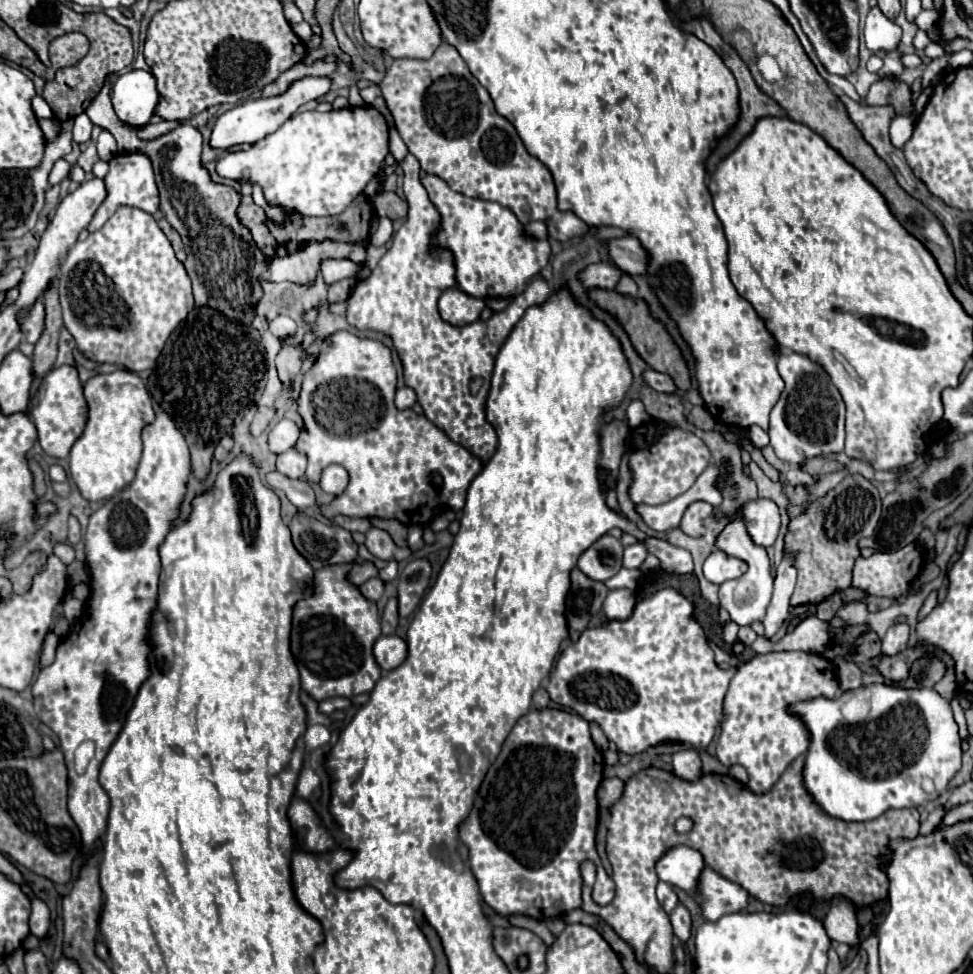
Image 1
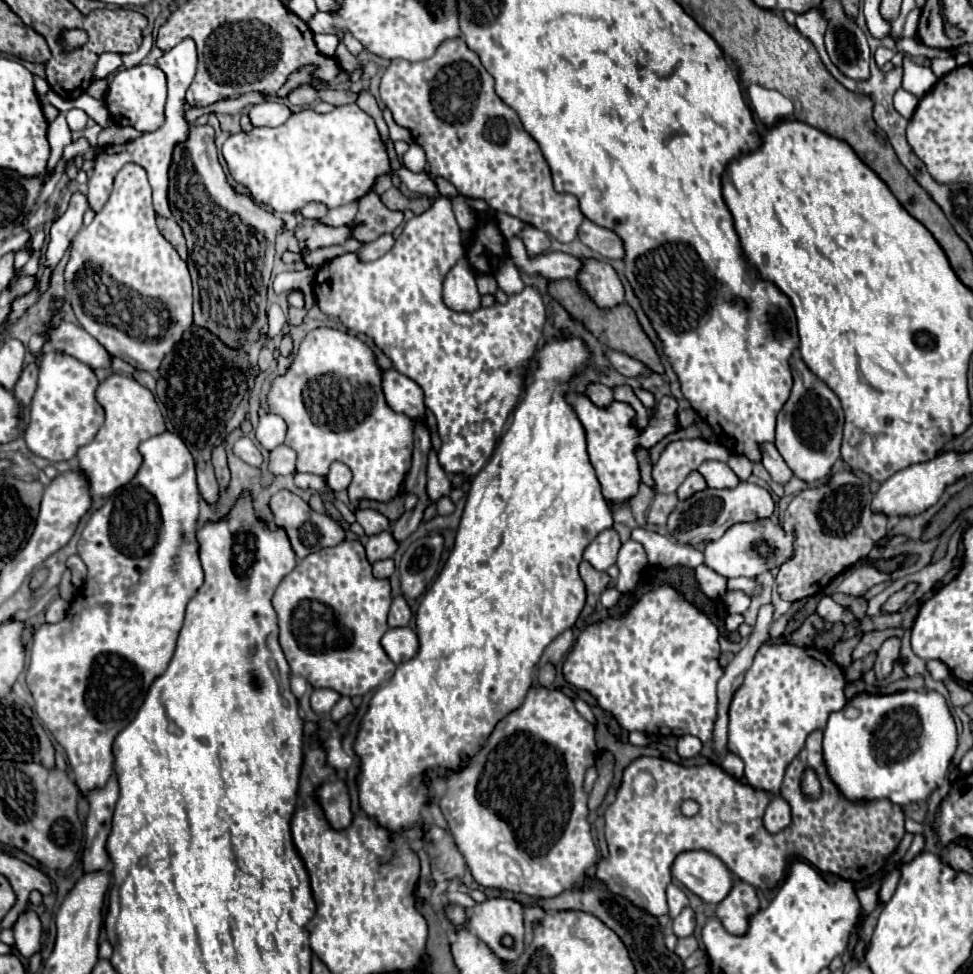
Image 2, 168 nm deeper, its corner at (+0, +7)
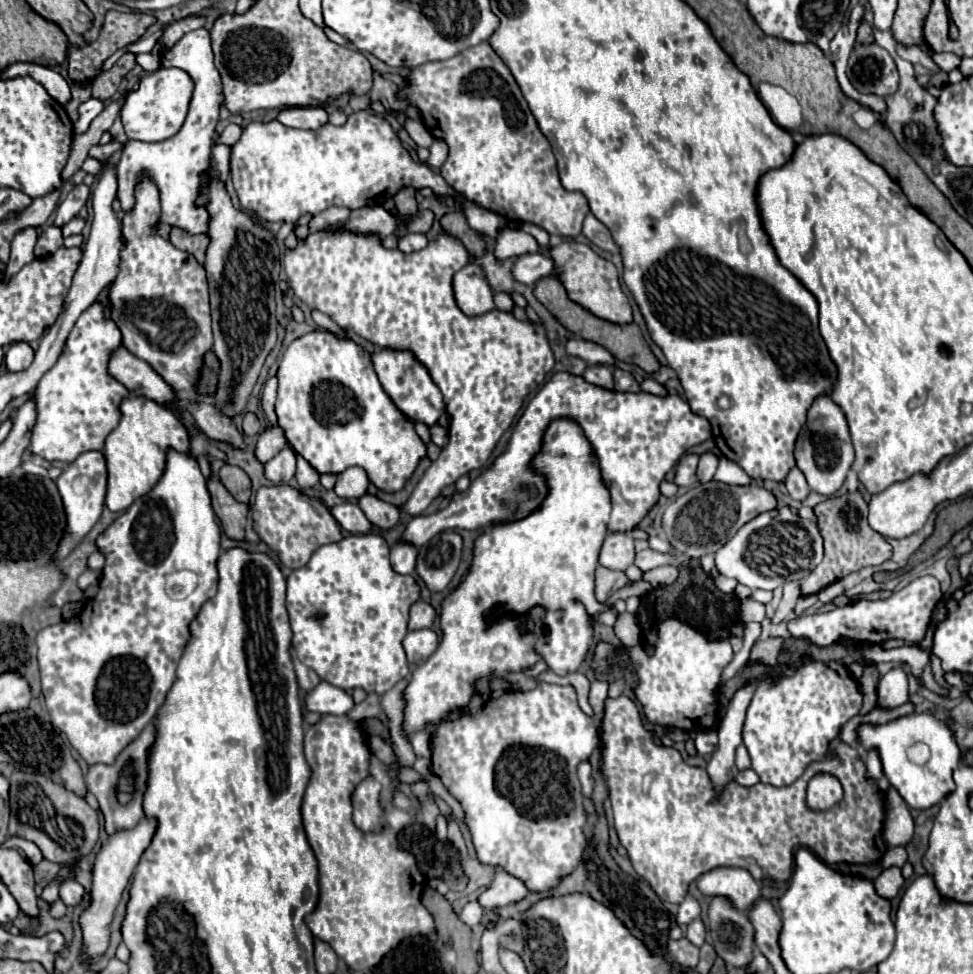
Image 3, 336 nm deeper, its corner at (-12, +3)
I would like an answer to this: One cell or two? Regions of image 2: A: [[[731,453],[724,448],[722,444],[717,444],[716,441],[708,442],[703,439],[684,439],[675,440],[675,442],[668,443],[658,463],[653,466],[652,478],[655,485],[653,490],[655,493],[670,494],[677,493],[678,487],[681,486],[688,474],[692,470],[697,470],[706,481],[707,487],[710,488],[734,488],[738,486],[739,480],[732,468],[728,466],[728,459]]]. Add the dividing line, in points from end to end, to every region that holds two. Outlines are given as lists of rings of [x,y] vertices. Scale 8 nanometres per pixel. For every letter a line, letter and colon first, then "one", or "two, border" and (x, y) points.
A: two, border (726, 463), (716, 459), (707, 459), (697, 469)

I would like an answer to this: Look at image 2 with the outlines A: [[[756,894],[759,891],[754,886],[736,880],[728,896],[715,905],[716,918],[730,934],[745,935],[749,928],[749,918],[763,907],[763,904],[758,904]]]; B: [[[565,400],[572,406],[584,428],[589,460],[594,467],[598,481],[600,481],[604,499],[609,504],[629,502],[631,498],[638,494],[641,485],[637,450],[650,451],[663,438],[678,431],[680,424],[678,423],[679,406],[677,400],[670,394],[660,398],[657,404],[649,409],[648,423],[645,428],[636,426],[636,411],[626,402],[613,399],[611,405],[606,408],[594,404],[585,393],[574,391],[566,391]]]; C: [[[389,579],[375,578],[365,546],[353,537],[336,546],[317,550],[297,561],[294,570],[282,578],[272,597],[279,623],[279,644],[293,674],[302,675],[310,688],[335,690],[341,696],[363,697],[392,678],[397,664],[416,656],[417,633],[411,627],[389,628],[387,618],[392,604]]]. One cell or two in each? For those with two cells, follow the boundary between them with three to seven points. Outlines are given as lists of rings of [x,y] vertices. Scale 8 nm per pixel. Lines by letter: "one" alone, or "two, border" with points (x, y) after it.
A: one
B: one
C: two, border (389, 628), (383, 634), (380, 642), (385, 653), (396, 664)

